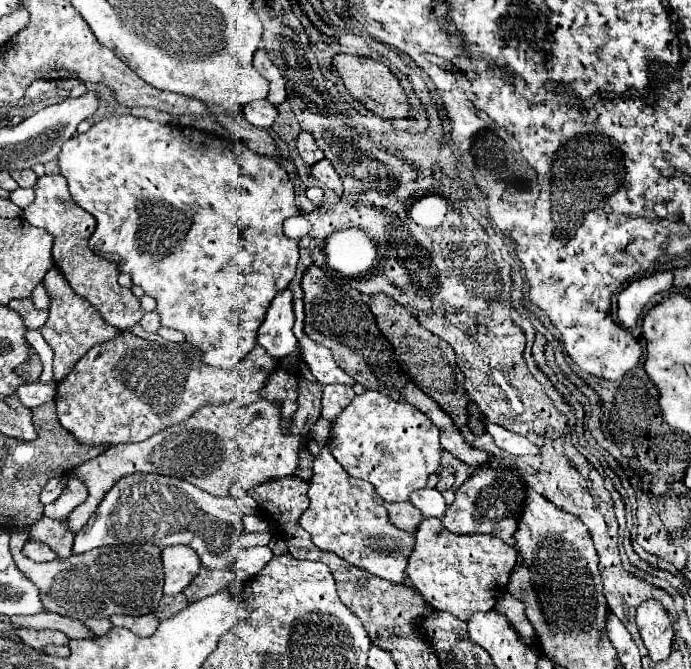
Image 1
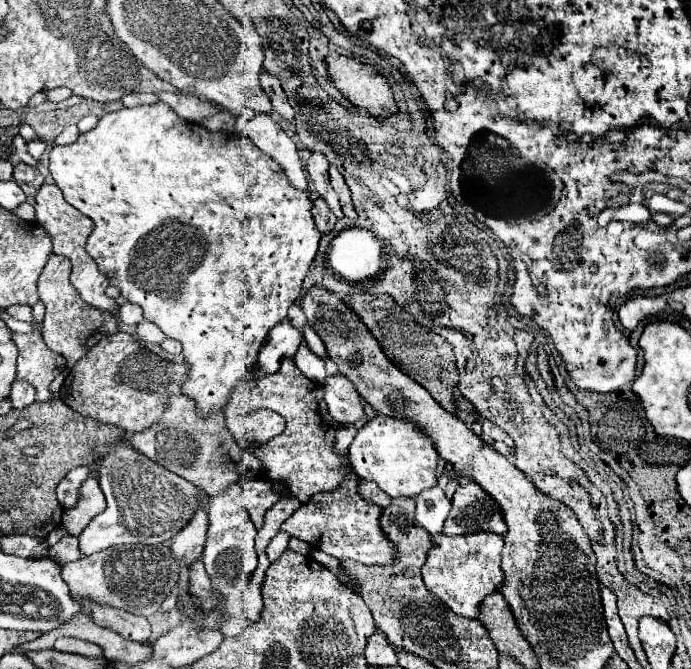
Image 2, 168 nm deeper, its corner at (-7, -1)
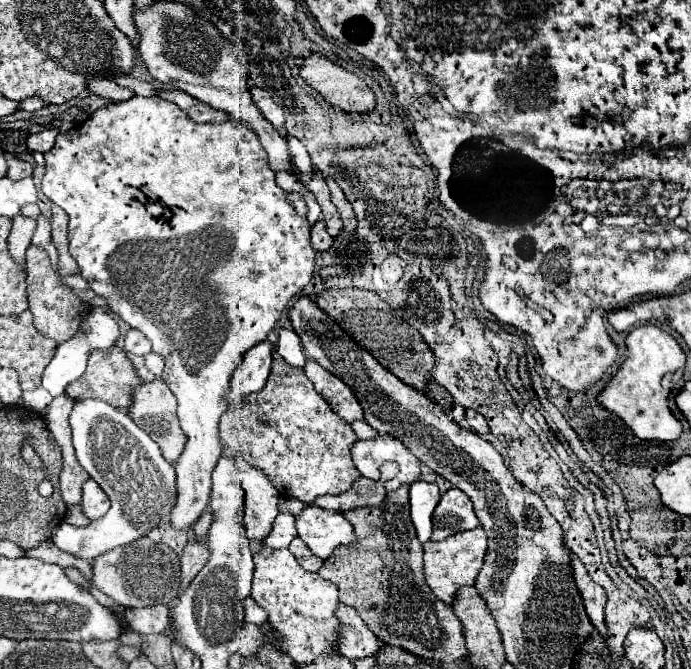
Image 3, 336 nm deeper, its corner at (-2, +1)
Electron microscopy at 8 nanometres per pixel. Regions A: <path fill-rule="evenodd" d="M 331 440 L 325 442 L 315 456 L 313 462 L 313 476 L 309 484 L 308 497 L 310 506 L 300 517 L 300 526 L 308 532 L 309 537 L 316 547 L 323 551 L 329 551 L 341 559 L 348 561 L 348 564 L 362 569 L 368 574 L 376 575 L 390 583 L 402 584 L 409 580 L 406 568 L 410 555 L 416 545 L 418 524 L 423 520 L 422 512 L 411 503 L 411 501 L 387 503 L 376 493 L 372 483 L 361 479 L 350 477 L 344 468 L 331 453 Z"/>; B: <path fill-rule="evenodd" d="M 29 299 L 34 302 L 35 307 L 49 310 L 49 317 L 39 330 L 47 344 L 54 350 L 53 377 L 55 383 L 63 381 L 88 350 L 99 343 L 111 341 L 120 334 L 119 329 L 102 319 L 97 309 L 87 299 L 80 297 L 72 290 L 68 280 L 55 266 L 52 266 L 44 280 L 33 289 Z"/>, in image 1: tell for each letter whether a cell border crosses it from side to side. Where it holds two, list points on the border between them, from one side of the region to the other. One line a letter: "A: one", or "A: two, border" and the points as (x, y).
A: two, border (385, 502), (384, 507), (389, 520), (396, 527), (414, 532)
B: two, border (43, 281), (48, 295), (48, 307)

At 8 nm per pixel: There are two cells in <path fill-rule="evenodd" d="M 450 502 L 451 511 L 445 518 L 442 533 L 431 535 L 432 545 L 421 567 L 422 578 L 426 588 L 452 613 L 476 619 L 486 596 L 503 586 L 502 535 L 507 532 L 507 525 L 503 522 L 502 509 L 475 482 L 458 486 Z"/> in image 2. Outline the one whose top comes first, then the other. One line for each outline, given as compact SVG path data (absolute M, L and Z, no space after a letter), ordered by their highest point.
M475 482L458 486L450 502L451 511L445 518L442 531L445 536L476 532L492 532L502 536L507 532L502 509Z
M476 532L457 536L431 535L430 550L421 567L426 588L435 594L456 615L476 619L479 606L489 594L503 586L504 574L501 554L504 546L502 536L492 532Z

